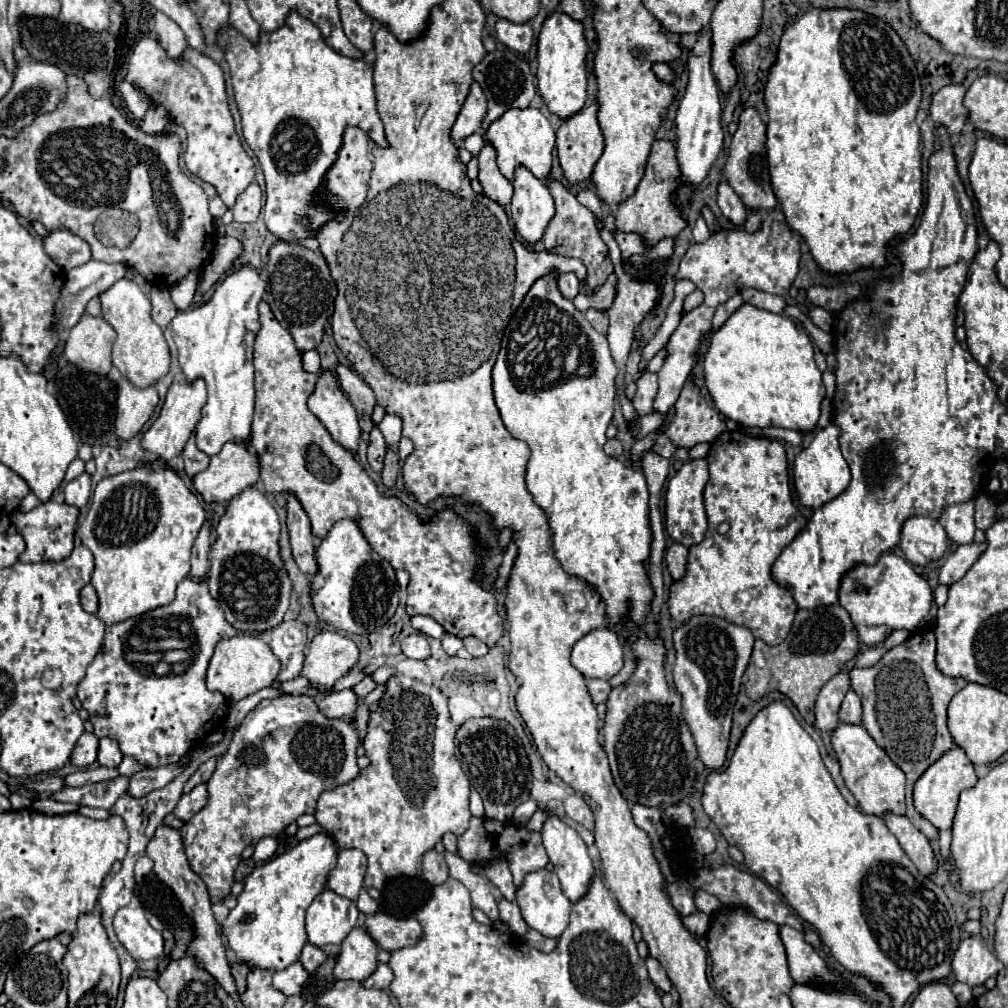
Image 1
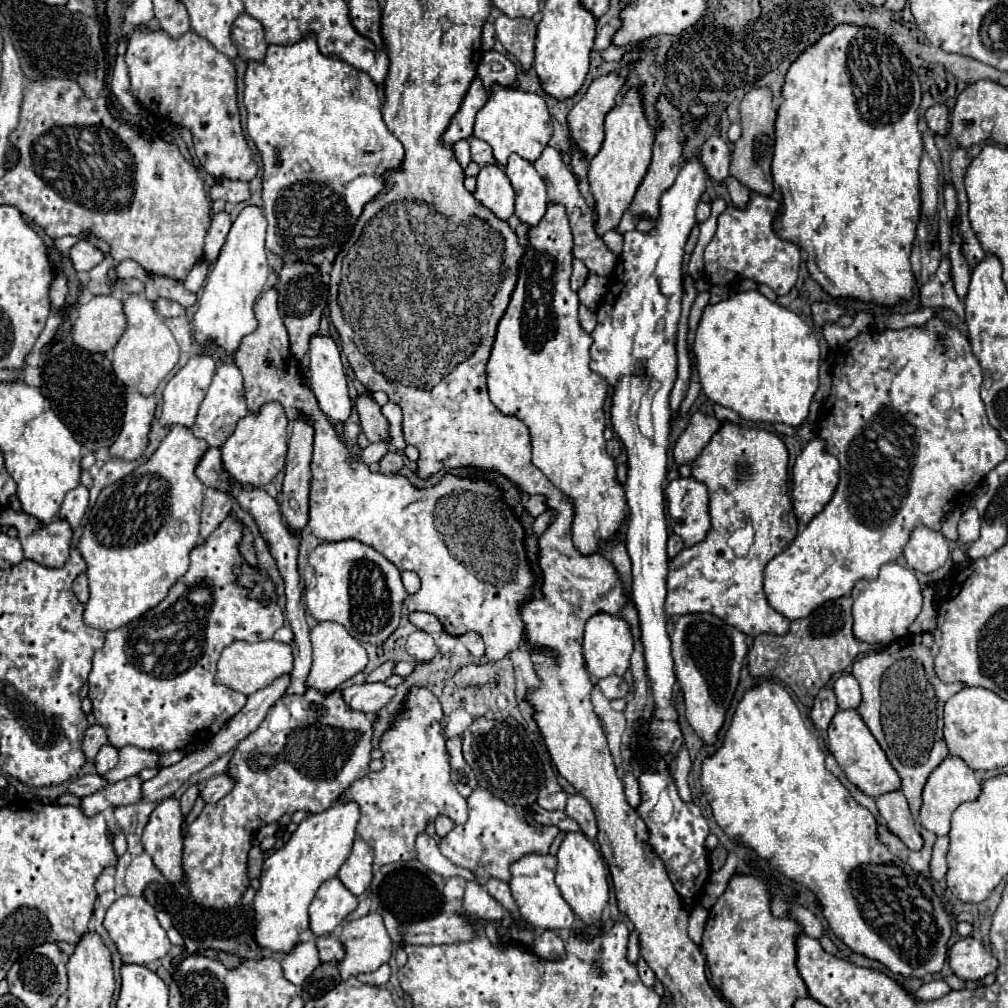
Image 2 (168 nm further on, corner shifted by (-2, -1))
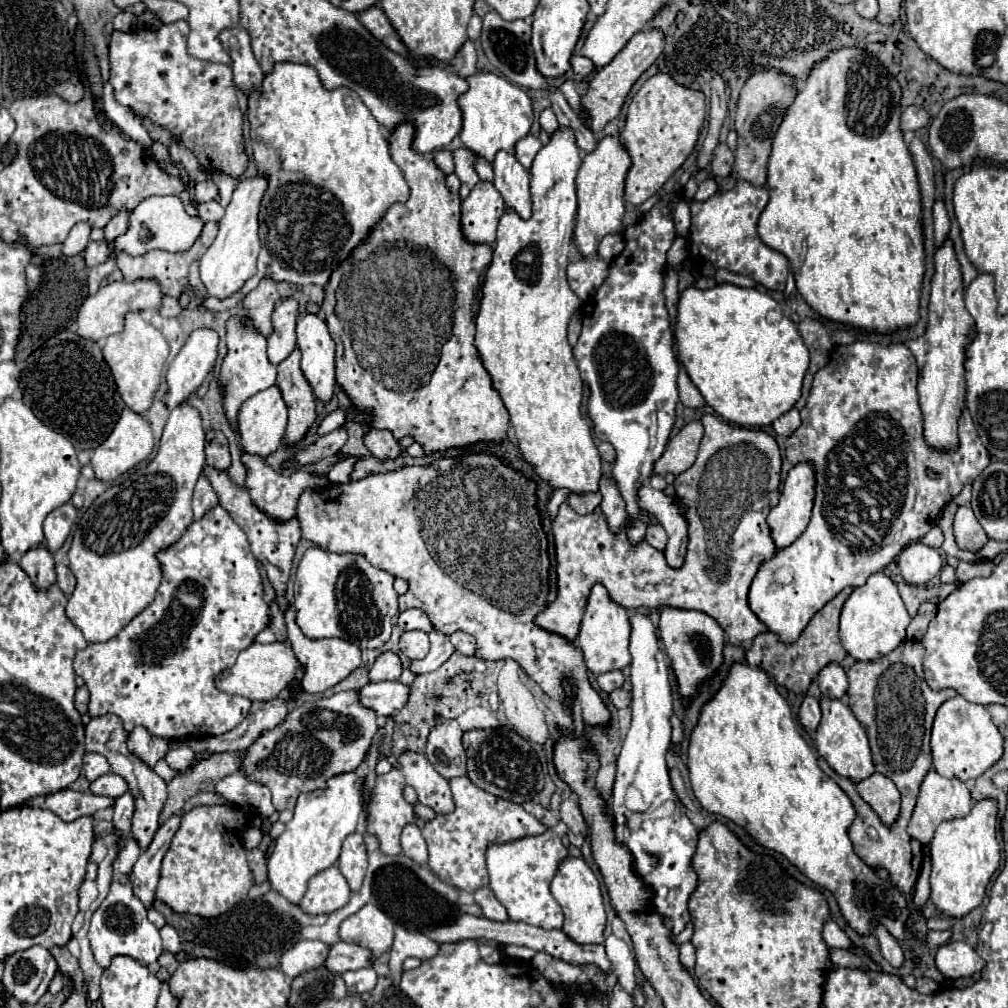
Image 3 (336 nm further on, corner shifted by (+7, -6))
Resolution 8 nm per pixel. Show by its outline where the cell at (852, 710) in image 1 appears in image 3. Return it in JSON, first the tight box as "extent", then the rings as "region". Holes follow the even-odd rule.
{"extent":[818,664,848,698],"region":[[[828,664],[818,674],[818,686],[826,698],[842,698],[848,692],[848,680],[844,668],[838,664]]]}

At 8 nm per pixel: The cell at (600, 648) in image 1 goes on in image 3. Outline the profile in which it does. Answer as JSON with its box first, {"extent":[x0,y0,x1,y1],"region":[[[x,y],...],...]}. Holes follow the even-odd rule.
{"extent":[576,584,630,674],"region":[[[596,584],[590,592],[586,612],[582,618],[580,634],[576,646],[584,654],[584,662],[590,672],[604,674],[612,670],[622,670],[630,664],[630,652],[628,652],[628,636],[630,636],[630,622],[628,622],[628,610],[614,604],[608,598],[608,592],[602,584]]]}

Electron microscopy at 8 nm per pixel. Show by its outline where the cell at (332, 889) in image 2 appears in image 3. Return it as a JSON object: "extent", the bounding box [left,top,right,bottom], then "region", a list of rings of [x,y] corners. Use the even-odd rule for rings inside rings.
{"extent":[300,866,350,916],"region":[[[330,866],[308,882],[308,890],[300,902],[300,908],[306,914],[320,916],[340,910],[348,900],[350,900],[350,888],[346,878],[340,874],[336,866]]]}

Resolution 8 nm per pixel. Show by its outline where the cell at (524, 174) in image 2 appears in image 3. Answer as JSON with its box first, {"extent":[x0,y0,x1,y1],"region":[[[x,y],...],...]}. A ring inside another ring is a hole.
{"extent":[492,150,532,220],"region":[[[504,150],[496,154],[492,166],[494,166],[494,186],[502,194],[506,208],[514,210],[520,218],[528,220],[532,216],[530,174],[516,160],[516,156]]]}

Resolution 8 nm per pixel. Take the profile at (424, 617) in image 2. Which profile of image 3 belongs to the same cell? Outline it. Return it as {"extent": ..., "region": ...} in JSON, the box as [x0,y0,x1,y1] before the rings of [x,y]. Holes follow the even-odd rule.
{"extent":[398,608,432,632],"region":[[[412,608],[412,610],[400,612],[398,628],[400,628],[402,632],[406,632],[406,630],[424,630],[424,632],[430,632],[430,630],[432,630],[432,624],[430,624],[428,616],[426,616],[422,610]]]}

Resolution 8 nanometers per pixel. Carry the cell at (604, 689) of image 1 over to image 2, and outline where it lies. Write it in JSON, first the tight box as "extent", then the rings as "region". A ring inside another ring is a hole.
{"extent":[597,675,629,699],"region":[[[619,675],[603,677],[603,679],[599,679],[599,681],[597,681],[597,685],[601,687],[601,691],[603,691],[603,695],[605,695],[607,699],[625,697],[625,695],[629,693],[629,687],[627,687],[625,679],[623,679],[623,677],[619,677]]]}

